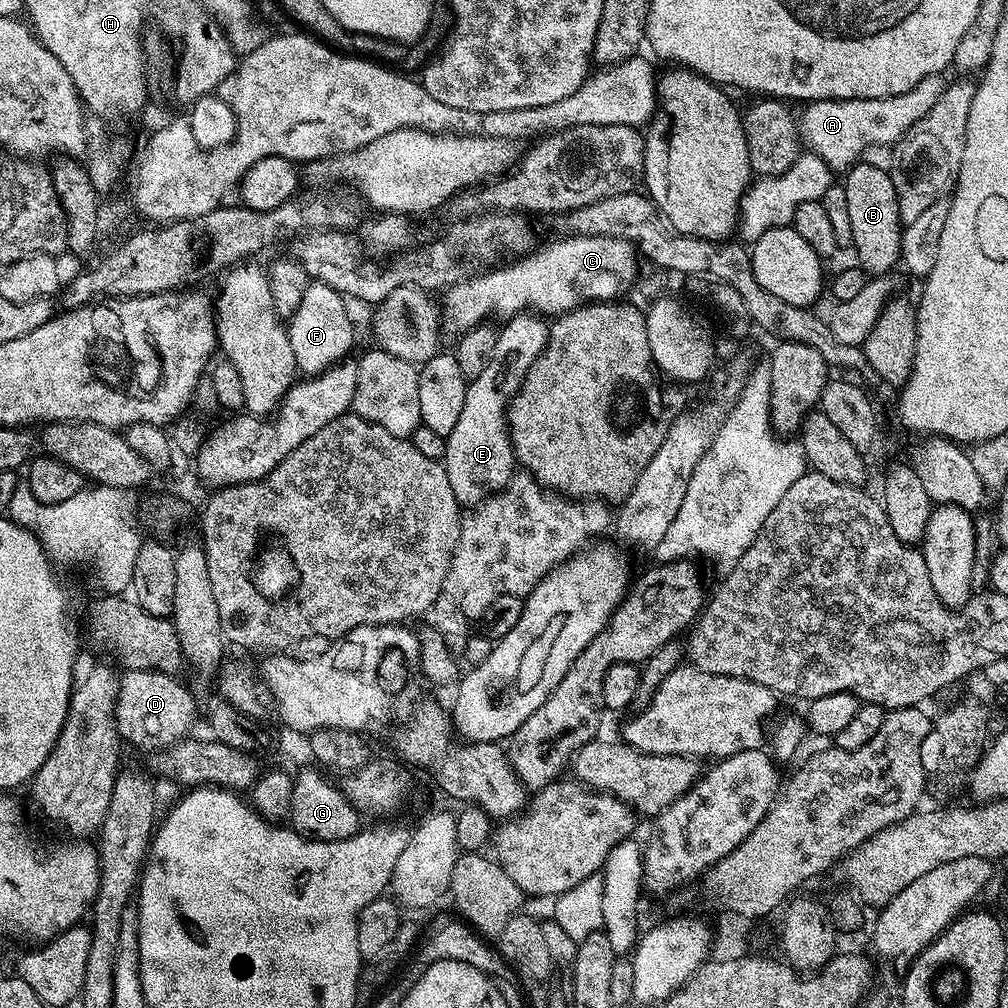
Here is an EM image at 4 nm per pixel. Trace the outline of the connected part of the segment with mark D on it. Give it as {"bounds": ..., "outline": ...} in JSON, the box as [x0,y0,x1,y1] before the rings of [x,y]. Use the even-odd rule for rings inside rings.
{"bounds":[121,672,196,749],"outline":[[[133,672],[124,680],[122,690],[121,737],[140,748],[167,749],[185,739],[196,720],[194,692],[187,683],[179,684],[175,675],[167,672]]]}

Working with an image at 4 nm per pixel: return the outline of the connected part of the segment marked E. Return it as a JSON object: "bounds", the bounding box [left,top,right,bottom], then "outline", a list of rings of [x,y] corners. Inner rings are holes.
{"bounds":[442,314,549,506],"outline":[[[536,314],[511,317],[505,323],[508,325],[499,329],[498,346],[494,346],[494,358],[490,358],[486,370],[468,381],[466,402],[462,402],[462,414],[458,414],[458,422],[446,438],[446,454],[442,461],[446,478],[450,478],[450,490],[454,490],[454,498],[461,506],[479,506],[512,481],[514,457],[506,411],[509,400],[520,389],[530,366],[548,341],[549,325],[540,320],[543,319]]]}

